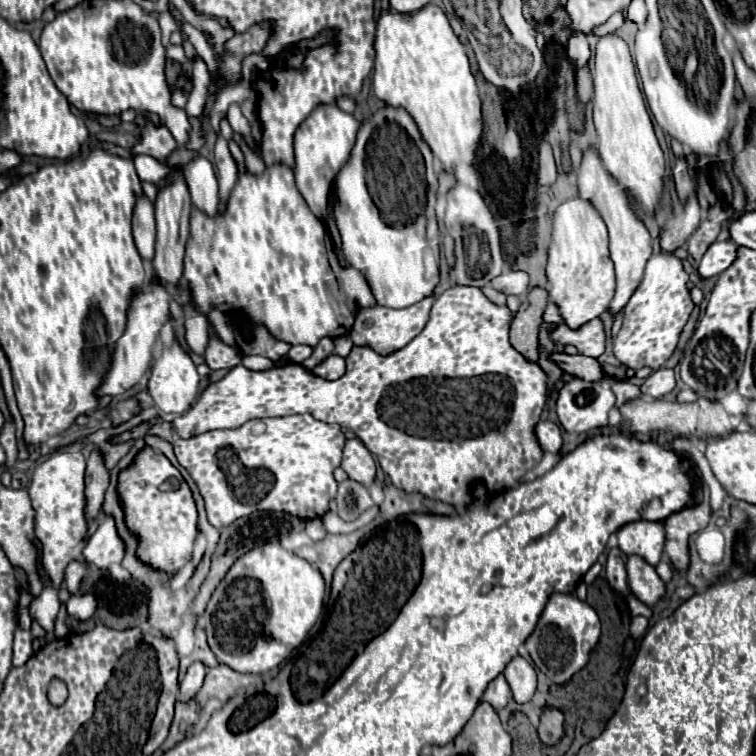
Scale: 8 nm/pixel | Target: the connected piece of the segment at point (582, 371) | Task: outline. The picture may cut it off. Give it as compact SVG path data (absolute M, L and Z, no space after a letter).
M552 352L550 360L556 362L564 372L568 372L568 374L580 378L580 380L598 382L602 378L602 366L598 364L596 358L582 356L582 354L570 356L566 352Z

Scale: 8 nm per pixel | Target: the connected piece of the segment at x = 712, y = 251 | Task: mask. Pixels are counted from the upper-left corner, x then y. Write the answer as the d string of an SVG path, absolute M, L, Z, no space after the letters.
M732 240L714 242L708 248L708 252L704 254L704 258L702 258L700 266L698 266L700 276L702 278L710 278L710 276L722 274L736 260L736 250L738 250L738 246Z

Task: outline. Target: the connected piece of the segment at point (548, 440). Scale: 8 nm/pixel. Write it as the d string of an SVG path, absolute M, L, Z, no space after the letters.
M540 420L536 424L534 432L536 432L536 438L538 438L538 444L540 444L542 452L552 452L552 454L560 452L560 448L562 448L562 436L560 436L560 428L554 422Z

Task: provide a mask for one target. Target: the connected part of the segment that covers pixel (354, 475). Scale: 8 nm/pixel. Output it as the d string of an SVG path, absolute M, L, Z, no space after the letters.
M358 438L346 442L342 468L350 480L358 480L366 488L370 488L376 480L376 462L368 452L368 448Z

